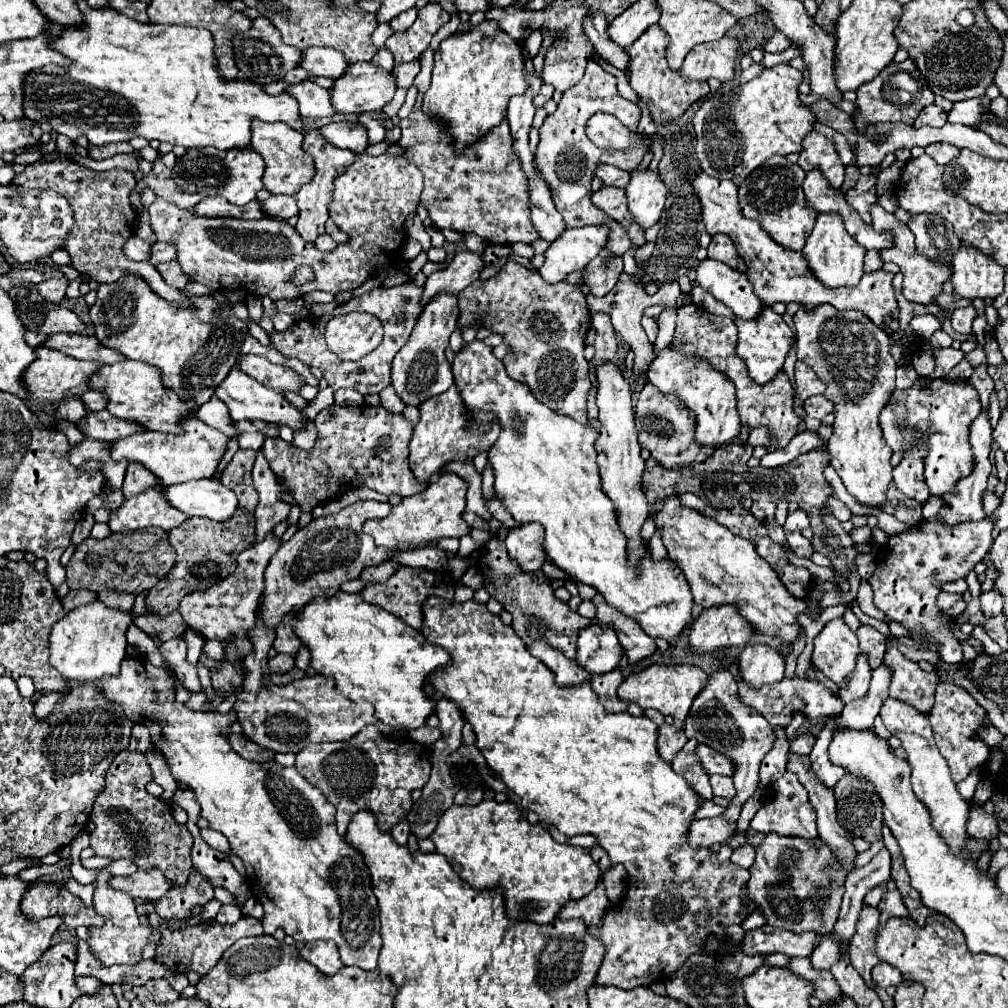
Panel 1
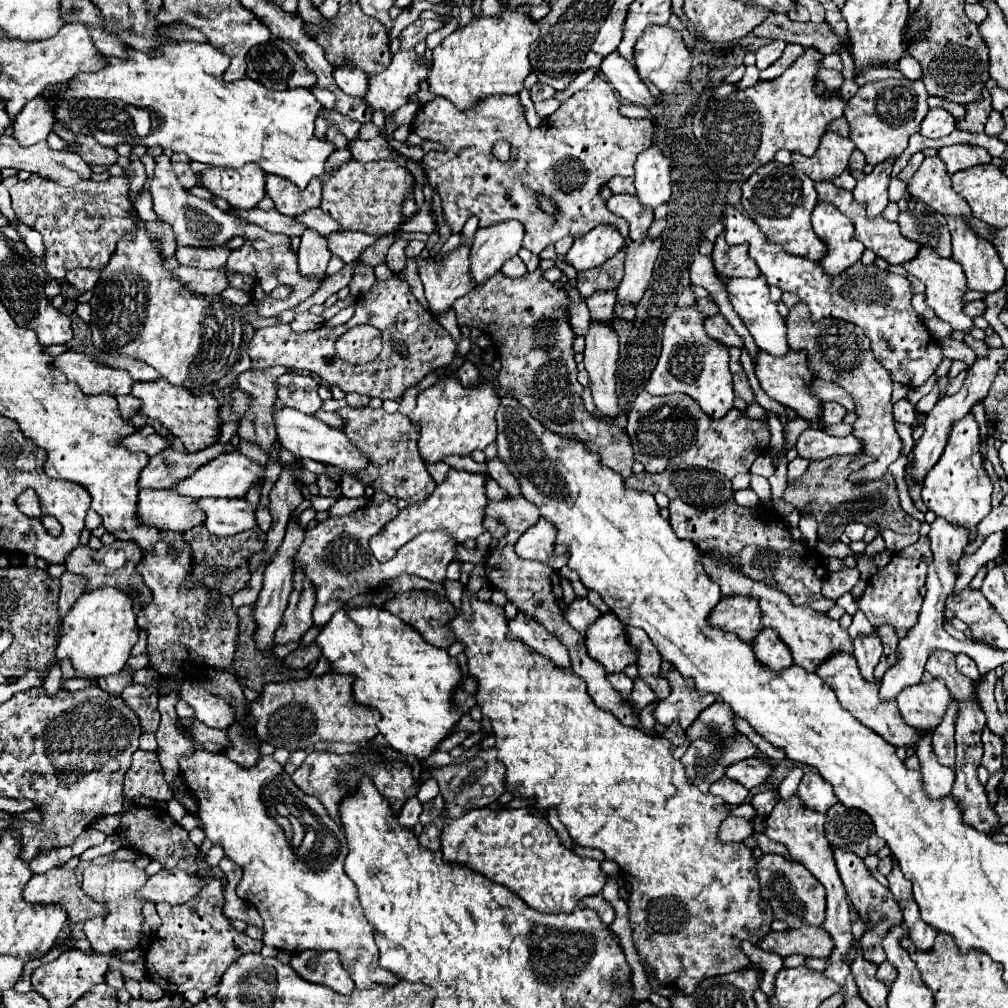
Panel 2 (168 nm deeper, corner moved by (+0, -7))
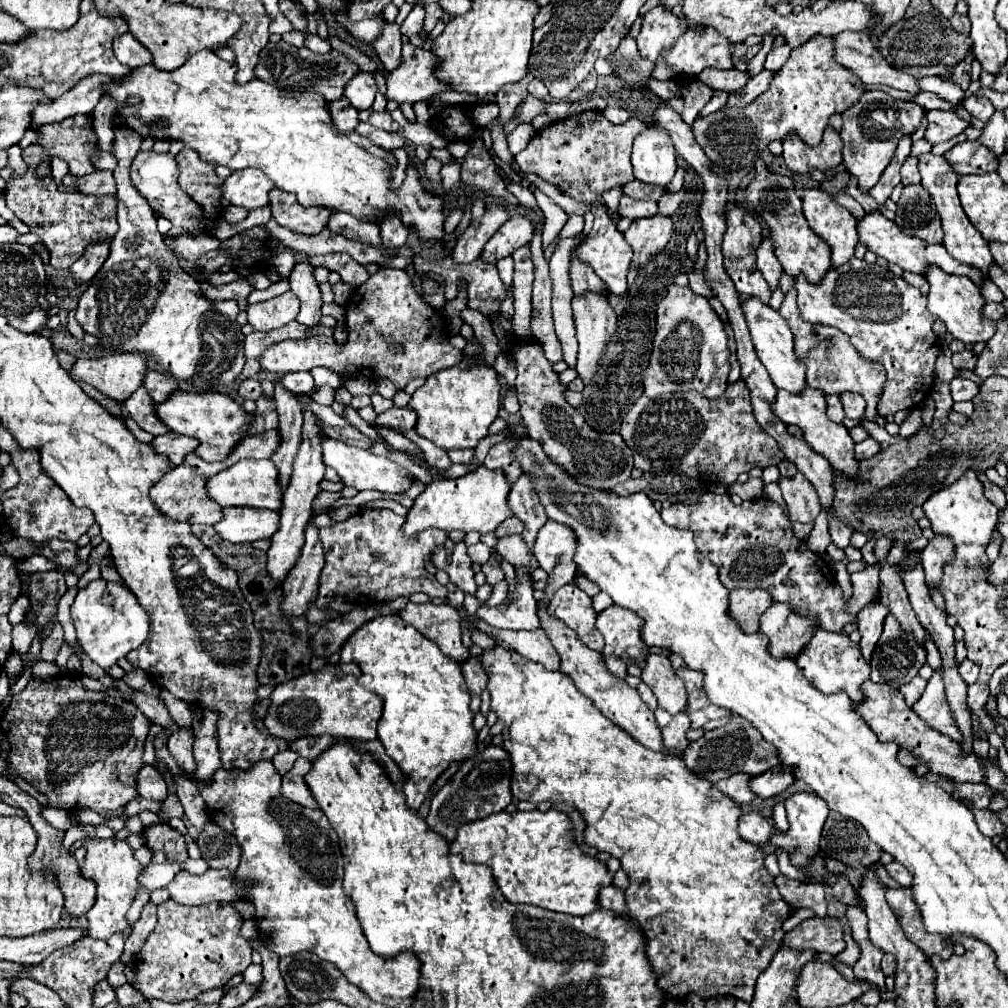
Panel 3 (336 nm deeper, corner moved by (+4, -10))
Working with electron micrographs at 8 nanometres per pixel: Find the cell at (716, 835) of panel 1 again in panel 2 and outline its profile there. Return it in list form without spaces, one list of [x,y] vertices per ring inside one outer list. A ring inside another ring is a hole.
[[[730,816],[722,822],[722,840],[726,842],[742,842],[746,840],[748,836],[754,834],[754,826],[752,826],[752,820],[746,820],[746,818],[736,818],[736,816]]]

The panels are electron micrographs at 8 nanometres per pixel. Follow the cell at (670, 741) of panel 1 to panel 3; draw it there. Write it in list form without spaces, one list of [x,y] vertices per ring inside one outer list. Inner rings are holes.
[[[678,713],[672,717],[672,721],[662,729],[662,739],[664,739],[664,747],[668,751],[684,751],[688,747],[688,733],[690,729],[690,719],[686,713]]]

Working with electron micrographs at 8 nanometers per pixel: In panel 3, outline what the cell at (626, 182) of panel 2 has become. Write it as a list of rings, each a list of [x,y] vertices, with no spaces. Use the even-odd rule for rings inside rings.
[[[630,181],[626,185],[622,185],[624,195],[634,197],[634,199],[646,199],[646,201],[658,201],[662,197],[662,193],[666,191],[666,187],[652,187],[652,185],[644,185],[640,181]]]

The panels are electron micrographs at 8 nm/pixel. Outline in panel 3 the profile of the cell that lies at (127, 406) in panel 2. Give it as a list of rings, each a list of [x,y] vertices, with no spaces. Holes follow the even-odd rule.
[[[140,387],[138,391],[134,391],[126,401],[124,401],[126,411],[130,413],[130,417],[148,433],[152,435],[164,435],[168,433],[168,427],[164,427],[164,423],[160,423],[160,419],[154,413],[154,401],[148,395],[148,391],[144,387]]]

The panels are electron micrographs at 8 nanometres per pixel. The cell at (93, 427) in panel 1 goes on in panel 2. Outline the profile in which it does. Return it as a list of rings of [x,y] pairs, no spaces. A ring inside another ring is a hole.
[[[152,426],[138,430],[136,434],[128,436],[128,440],[122,440],[122,444],[132,452],[146,452],[148,456],[156,456],[158,452],[172,446],[172,442],[166,436],[160,436]]]

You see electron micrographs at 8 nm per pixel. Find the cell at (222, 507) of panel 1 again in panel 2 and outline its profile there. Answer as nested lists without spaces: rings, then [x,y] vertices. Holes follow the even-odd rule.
[[[202,498],[198,506],[206,512],[206,528],[214,536],[232,536],[256,526],[258,506],[234,498]]]

